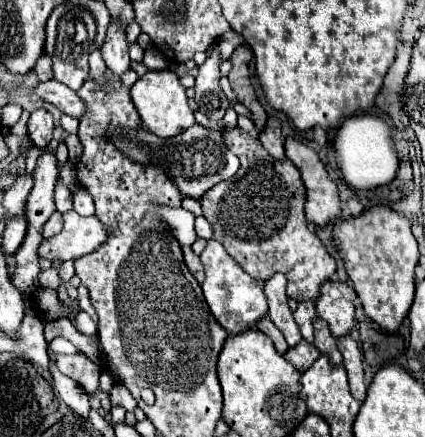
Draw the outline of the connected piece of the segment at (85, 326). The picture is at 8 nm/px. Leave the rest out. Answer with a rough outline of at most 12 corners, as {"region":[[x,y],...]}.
{"region":[[85,311],[77,315],[83,335],[97,335],[97,323]]}

